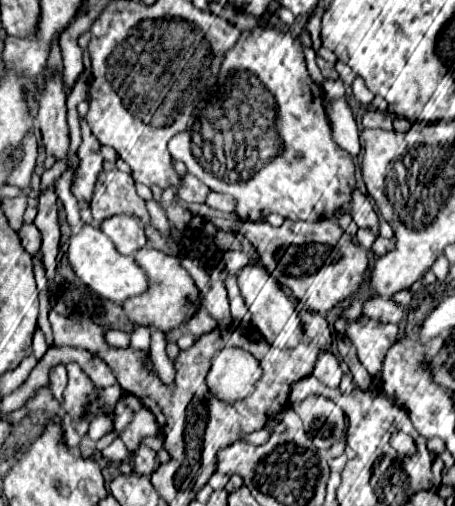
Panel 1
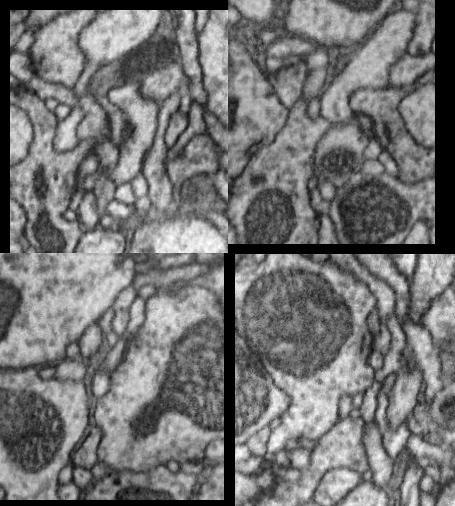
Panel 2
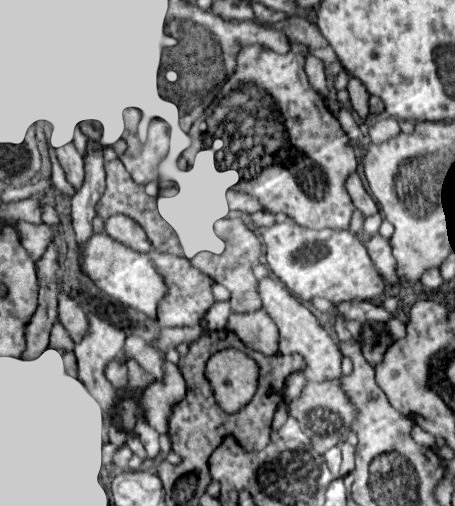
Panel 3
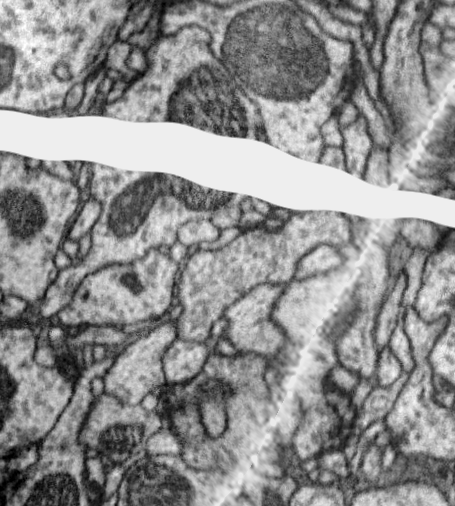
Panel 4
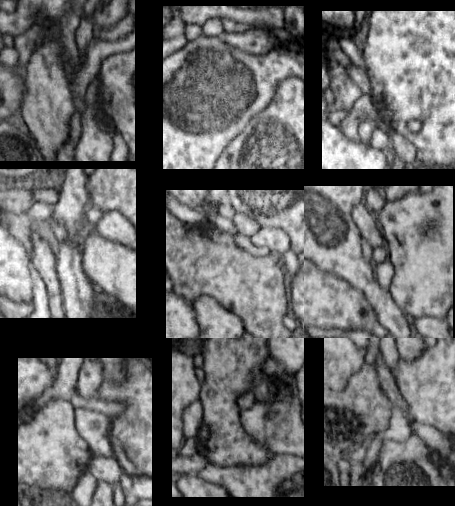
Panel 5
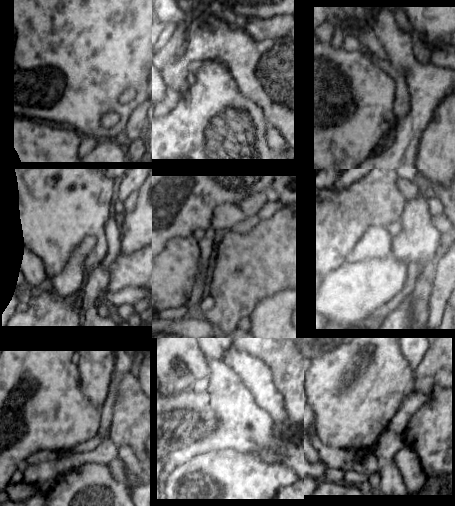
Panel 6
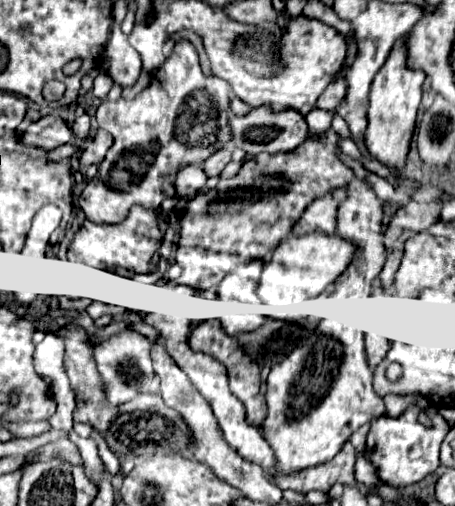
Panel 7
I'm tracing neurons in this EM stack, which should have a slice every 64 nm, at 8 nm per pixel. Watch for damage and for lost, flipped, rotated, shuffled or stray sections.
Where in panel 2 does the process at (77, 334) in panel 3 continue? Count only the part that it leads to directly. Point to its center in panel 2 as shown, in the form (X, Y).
(158, 87)

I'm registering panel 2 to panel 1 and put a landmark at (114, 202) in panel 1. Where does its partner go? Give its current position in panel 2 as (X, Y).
(347, 455)

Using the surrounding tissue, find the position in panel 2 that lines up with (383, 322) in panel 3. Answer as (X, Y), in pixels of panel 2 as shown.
(278, 59)

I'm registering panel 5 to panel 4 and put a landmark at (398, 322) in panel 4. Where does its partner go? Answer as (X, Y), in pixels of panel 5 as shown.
(44, 302)

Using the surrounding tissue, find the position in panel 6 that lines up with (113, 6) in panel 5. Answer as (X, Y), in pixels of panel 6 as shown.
(393, 25)

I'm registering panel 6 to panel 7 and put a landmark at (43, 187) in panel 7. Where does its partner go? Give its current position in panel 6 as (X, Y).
(80, 215)

